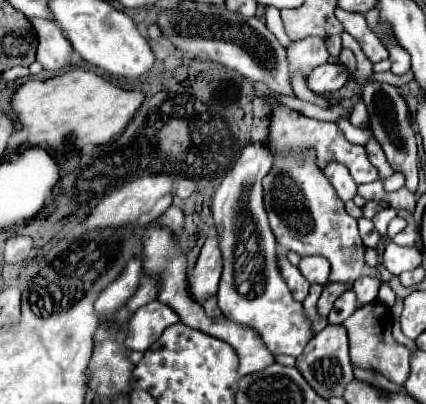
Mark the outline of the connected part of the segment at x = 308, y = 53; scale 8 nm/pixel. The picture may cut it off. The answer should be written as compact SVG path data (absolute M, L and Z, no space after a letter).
M302 39L292 43L292 47L288 47L288 59L290 59L290 73L294 71L302 71L302 75L310 75L312 69L316 69L318 65L327 63L330 59L324 39Z

